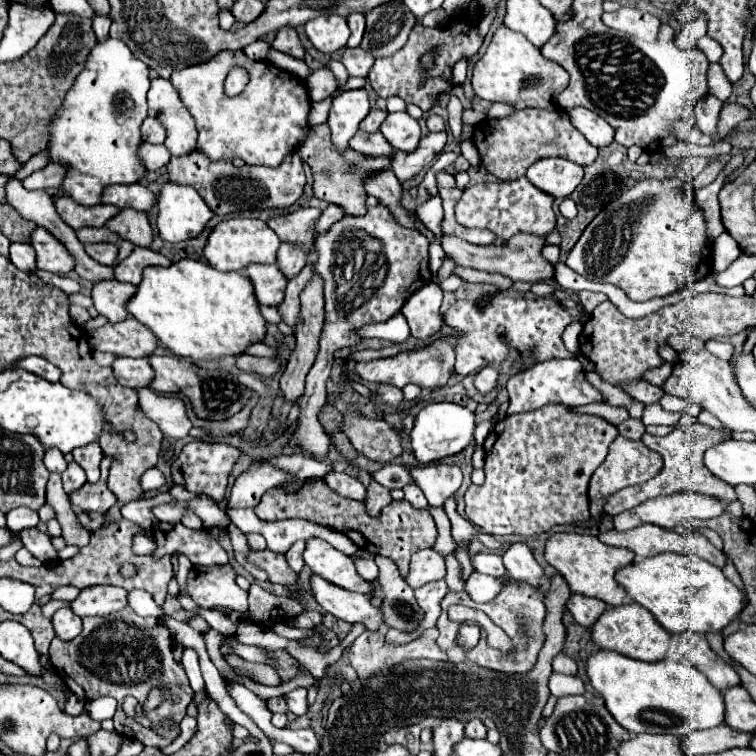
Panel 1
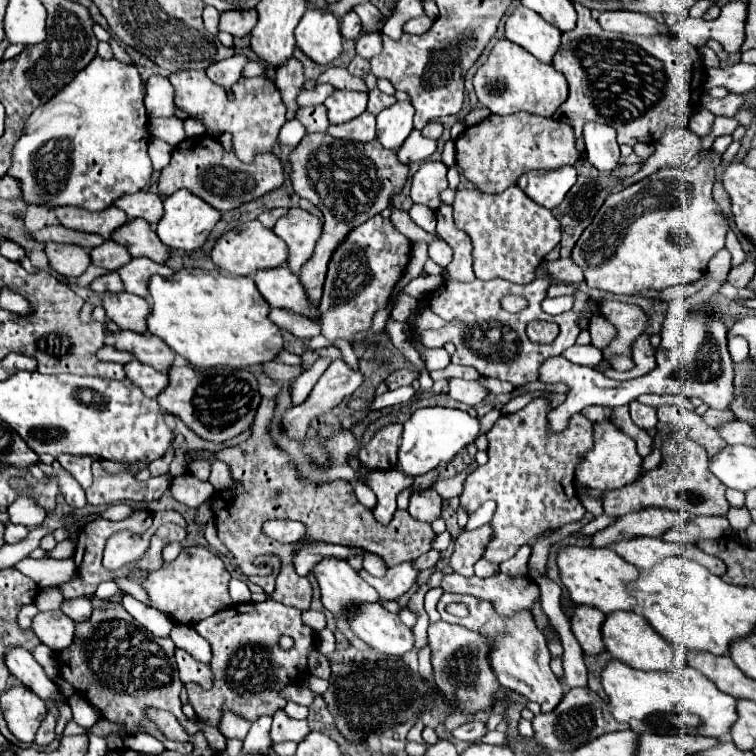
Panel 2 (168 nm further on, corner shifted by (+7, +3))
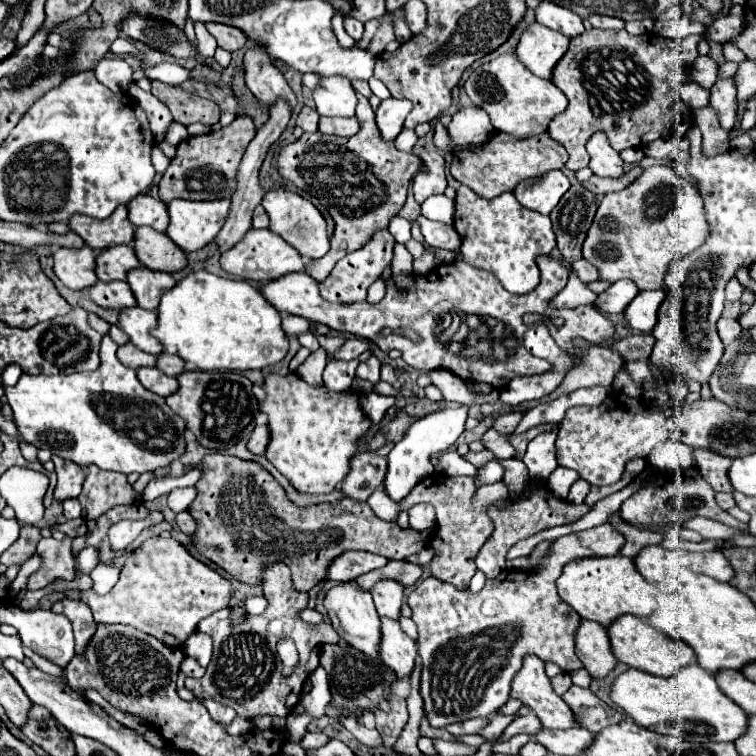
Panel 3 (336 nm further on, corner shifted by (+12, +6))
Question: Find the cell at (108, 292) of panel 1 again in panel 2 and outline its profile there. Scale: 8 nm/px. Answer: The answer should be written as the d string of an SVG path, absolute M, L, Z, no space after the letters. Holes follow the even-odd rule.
M105 292L101 300L107 318L111 318L119 328L133 332L143 332L147 328L145 318L151 308L145 298L131 292Z

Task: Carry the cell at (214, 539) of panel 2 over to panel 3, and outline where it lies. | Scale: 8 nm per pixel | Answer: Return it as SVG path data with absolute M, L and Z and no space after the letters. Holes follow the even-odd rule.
M274 563L264 571L264 595L268 609L262 615L248 615L242 625L230 625L230 611L222 609L198 623L198 631L214 639L214 655L202 679L186 679L190 689L200 701L214 699L232 707L238 715L252 719L258 715L286 717L302 697L302 685L308 675L320 667L320 649L324 643L338 643L338 633L330 623L308 625L300 619L300 611L308 605L308 593L292 587L290 569L284 563ZM290 637L300 653L300 665L290 677L282 679L282 663L276 653L276 641Z

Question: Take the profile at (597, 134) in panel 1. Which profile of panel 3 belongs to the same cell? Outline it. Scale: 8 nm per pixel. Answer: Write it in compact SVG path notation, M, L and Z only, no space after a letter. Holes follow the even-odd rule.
M594 133L588 141L588 153L590 153L590 169L598 177L612 177L618 179L624 175L624 161L620 155L610 147L604 133Z

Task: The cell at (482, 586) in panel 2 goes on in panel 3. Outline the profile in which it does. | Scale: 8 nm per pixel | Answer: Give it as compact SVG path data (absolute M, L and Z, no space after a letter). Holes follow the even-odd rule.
M610 523L560 537L542 557L538 569L506 569L500 577L486 581L478 595L468 589L458 591L434 577L420 581L406 601L420 635L420 695L428 723L446 727L456 721L494 715L510 697L512 677L520 671L526 655L536 655L544 663L556 663L566 673L582 669L574 653L574 635L582 619L558 595L556 579L568 561L612 557L622 549L624 541Z

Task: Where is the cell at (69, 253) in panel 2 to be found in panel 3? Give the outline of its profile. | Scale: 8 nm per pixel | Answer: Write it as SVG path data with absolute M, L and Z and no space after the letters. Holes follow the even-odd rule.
M90 247L58 249L54 253L54 273L72 291L82 291L98 283L96 253Z

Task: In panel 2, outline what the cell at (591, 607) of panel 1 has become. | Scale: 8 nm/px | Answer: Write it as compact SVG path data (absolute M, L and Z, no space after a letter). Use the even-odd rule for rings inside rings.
M575 604L571 616L571 630L581 644L585 654L599 654L603 652L603 642L601 642L601 624L605 620L603 612L597 612L597 608L589 608L583 604Z

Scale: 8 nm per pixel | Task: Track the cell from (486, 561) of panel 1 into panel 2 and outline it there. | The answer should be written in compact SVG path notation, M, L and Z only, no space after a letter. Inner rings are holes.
M481 558L481 560L475 564L475 574L477 574L477 576L487 578L487 576L491 576L491 574L495 574L495 572L499 572L499 566L493 564L493 562L489 562L489 560L485 560L485 558Z

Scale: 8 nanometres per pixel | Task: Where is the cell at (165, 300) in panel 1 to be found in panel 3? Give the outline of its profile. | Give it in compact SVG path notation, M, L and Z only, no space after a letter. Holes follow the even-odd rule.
M194 271L186 275L174 289L162 295L158 307L158 327L152 335L164 345L164 349L174 349L178 357L198 365L202 371L264 369L268 365L276 365L288 353L288 335L282 329L280 313L264 299L264 295L248 281L218 277L208 271Z

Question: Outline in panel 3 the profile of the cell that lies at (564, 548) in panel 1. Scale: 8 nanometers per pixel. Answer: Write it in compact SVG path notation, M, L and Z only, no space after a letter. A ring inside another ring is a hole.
M614 555L614 557L592 557L592 559L580 559L580 561L572 561L564 567L564 573L558 579L558 595L582 617L582 619L590 619L600 623L602 627L610 627L620 615L636 615L636 617L648 617L656 611L656 587L652 583L648 583L640 571L634 565L632 557L622 557L622 555Z

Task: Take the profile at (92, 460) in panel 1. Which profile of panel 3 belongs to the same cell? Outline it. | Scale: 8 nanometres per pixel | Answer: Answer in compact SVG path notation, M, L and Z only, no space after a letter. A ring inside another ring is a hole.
M52 457L54 465L56 465L56 475L58 475L58 485L54 489L54 499L56 501L66 501L66 499L76 499L82 491L82 483L84 483L84 471L80 465L72 463L72 461L64 461L62 457Z

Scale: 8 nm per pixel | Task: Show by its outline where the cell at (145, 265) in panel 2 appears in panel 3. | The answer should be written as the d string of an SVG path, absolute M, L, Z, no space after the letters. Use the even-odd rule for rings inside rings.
M140 267L128 273L128 285L142 309L156 311L162 293L172 289L176 281L172 279L170 273L160 273L160 271L150 271L146 267Z

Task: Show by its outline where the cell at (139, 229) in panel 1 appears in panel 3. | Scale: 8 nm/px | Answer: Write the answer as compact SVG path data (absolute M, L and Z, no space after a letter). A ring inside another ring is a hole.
M152 227L136 229L134 251L146 269L174 273L188 265L186 253L166 233L156 233Z

